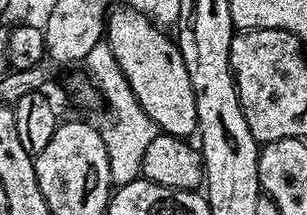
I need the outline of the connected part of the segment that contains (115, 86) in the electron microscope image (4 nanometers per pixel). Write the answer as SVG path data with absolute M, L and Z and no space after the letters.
M99 45L95 49L91 49L87 60L87 71L103 92L104 98L107 100L107 107L109 103L110 109L113 110L113 124L107 129L104 128L103 134L111 169L111 184L114 188L122 187L135 181L141 175L147 145L151 145L153 138L159 134L159 128L149 120L147 113L137 103L135 93L123 77L119 65L107 45Z

